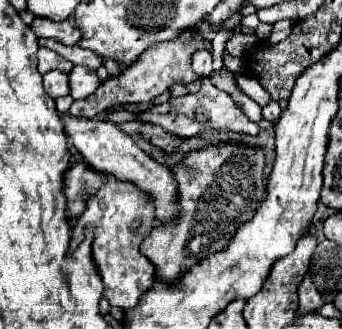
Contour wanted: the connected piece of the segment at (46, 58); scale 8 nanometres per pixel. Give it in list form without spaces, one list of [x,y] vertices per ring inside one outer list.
[[[39,47],[39,51],[37,51],[37,59],[39,59],[39,65],[37,65],[39,73],[47,73],[49,69],[61,69],[61,71],[69,73],[73,69],[73,65],[69,65],[67,59],[63,59],[55,51],[49,51],[43,47]]]

